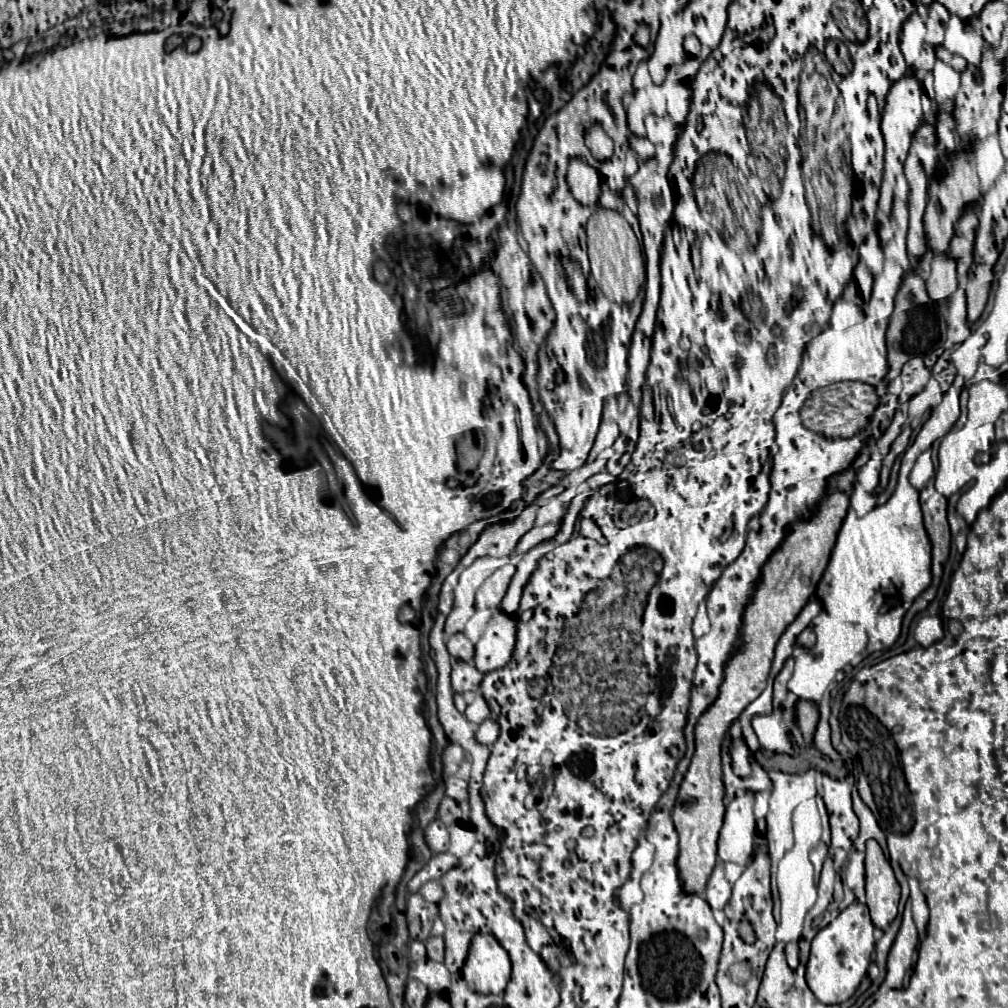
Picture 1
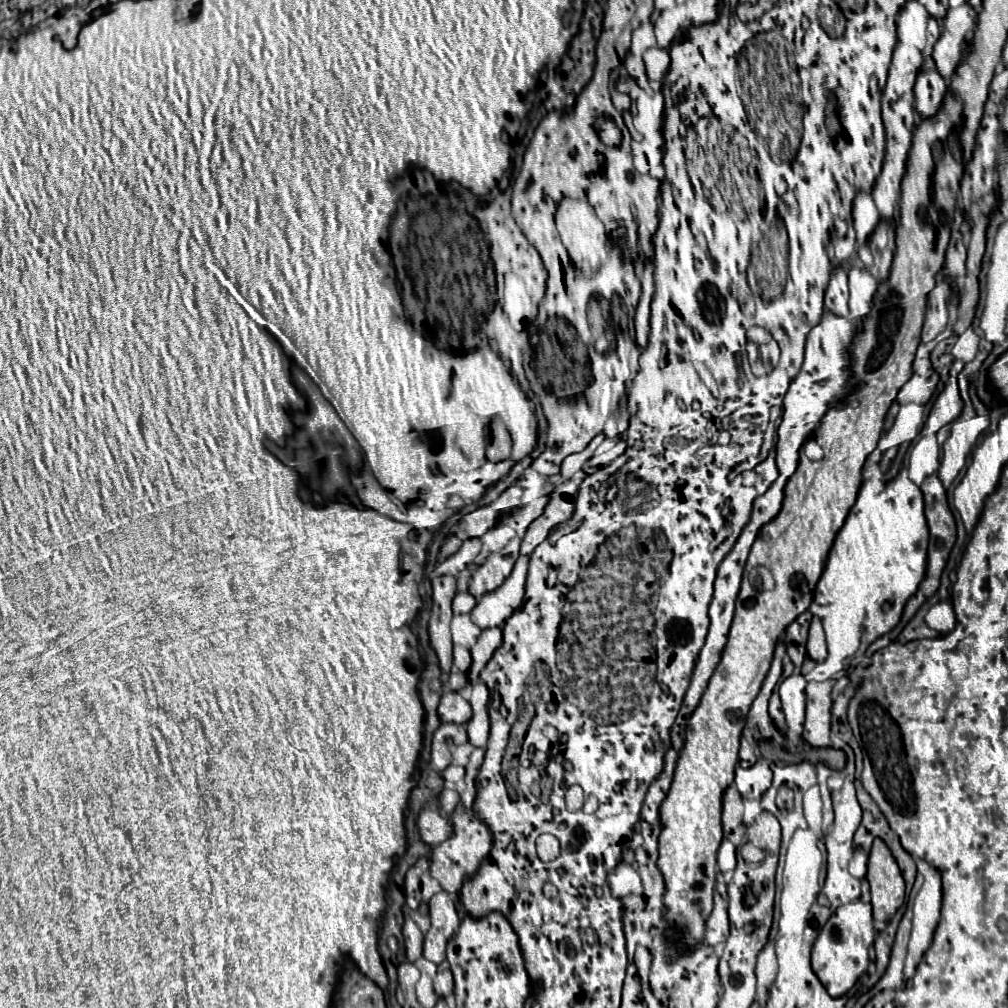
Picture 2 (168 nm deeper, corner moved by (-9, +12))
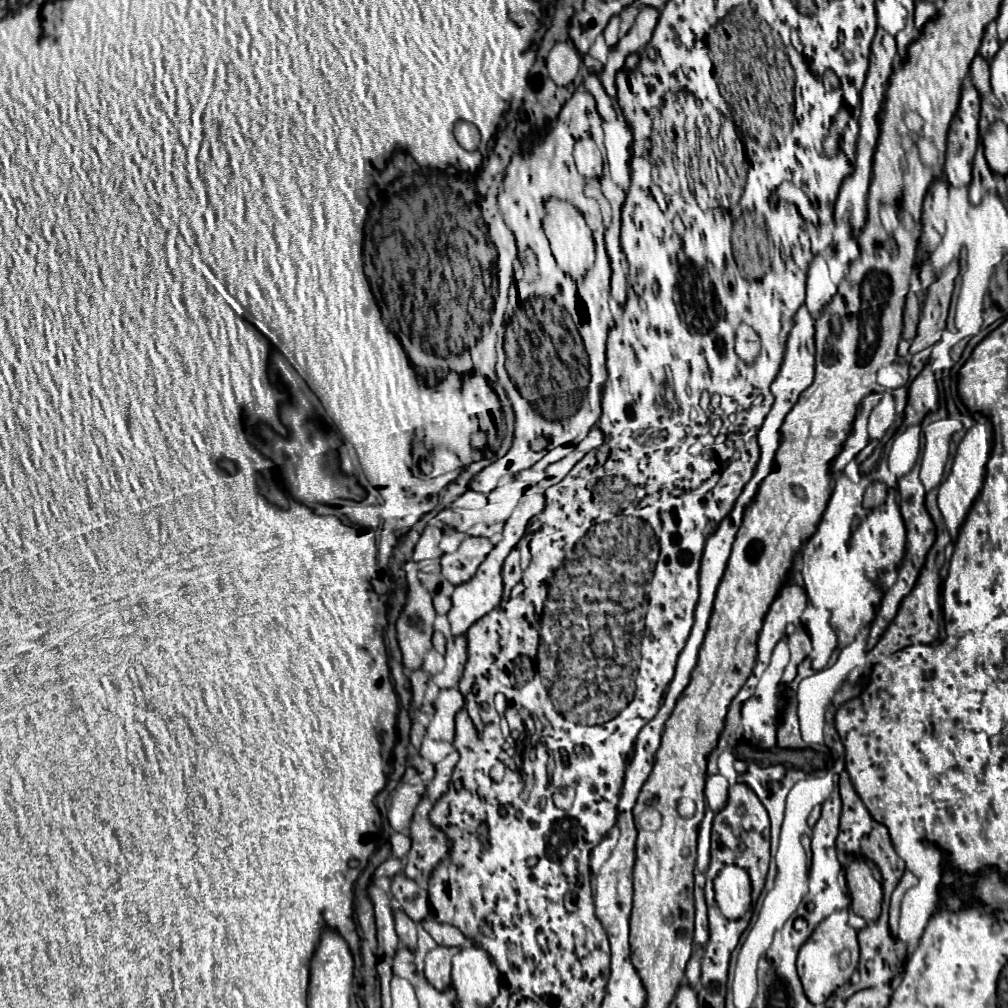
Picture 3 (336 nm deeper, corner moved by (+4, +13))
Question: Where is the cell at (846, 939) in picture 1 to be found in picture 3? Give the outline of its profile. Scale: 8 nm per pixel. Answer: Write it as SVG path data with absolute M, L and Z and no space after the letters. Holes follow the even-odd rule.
M838 910L830 914L826 920L818 924L814 934L808 938L808 942L800 948L798 954L798 976L804 986L804 994L812 1004L824 1004L832 992L846 984L852 976L852 972L858 966L858 942L856 942L856 930L848 926L848 910ZM842 952L850 954L850 960L846 966L840 966L840 954Z

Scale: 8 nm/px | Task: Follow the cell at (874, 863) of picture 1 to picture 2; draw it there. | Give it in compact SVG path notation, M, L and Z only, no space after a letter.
M879 837L873 841L867 867L873 917L889 921L905 901L905 881L893 853Z

